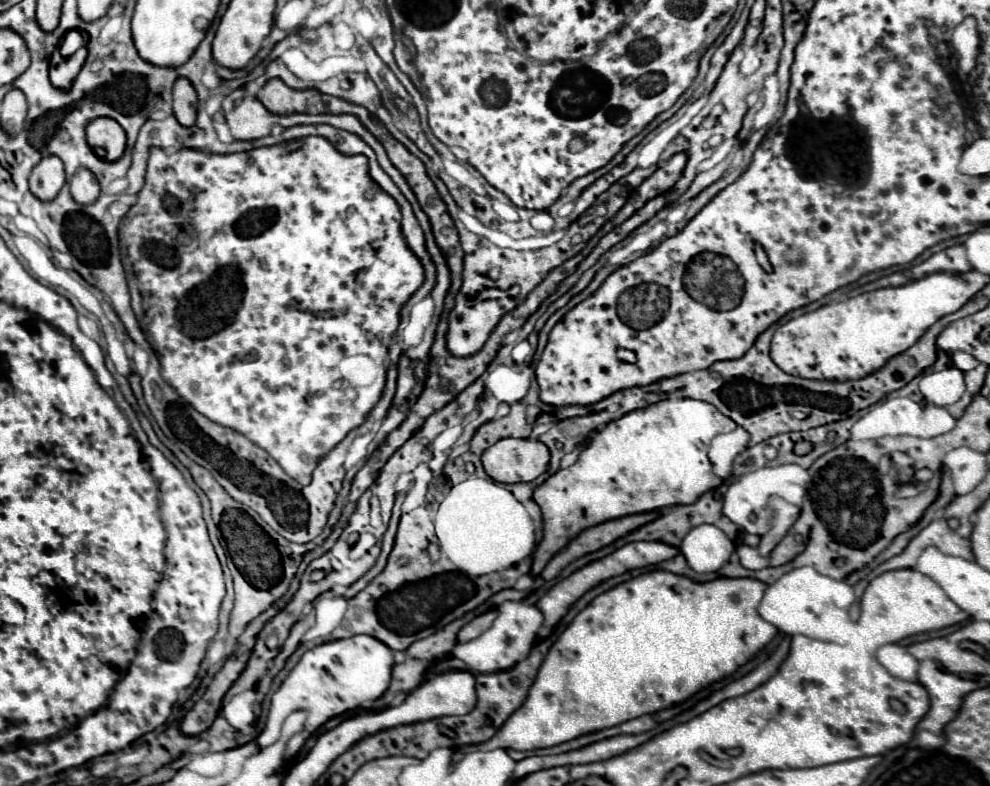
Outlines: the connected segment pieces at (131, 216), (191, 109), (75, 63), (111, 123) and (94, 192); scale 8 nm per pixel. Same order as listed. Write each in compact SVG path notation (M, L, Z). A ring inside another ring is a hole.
M306 137L274 147L260 147L248 153L232 155L212 155L196 149L180 149L168 155L164 149L152 147L146 171L146 185L138 193L136 205L126 213L124 225L120 221L118 235L120 255L128 279L128 289L132 295L132 309L148 343L160 359L164 381L170 383L196 411L200 411L214 423L220 423L246 435L250 441L266 449L270 457L276 459L278 465L292 479L302 485L308 485L318 459L326 455L336 443L340 443L350 429L358 427L380 399L386 383L384 361L388 357L390 339L400 323L400 307L424 281L422 263L408 249L400 229L400 219L402 217L396 201L370 179L368 159L364 155L346 157L338 153L324 137ZM358 353L364 353L374 359L374 363L378 365L380 383L376 381L368 387L350 387L342 381L338 373L338 361L342 361L346 355Z
M178 79L174 83L174 117L182 127L192 127L196 121L198 97L188 79Z
M80 47L72 57L64 59L60 53L54 53L50 59L50 81L54 87L68 89L72 85L72 79L80 73L80 67L86 59L86 47Z
M94 119L86 127L88 145L104 161L118 161L126 149L126 133L114 119Z
M80 169L70 179L70 193L78 205L92 205L100 195L100 185L88 169Z

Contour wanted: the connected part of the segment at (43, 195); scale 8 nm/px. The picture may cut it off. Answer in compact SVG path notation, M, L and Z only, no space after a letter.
M44 157L30 173L30 191L44 201L52 201L64 183L64 167L58 157Z

